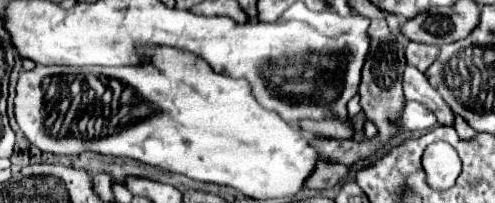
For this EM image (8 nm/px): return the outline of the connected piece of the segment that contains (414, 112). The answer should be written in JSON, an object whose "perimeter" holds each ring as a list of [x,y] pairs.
{"perimeter":[[[406,101],[404,113],[398,121],[402,129],[412,129],[412,131],[422,131],[422,129],[432,129],[438,125],[436,115],[424,105],[416,101]]]}

